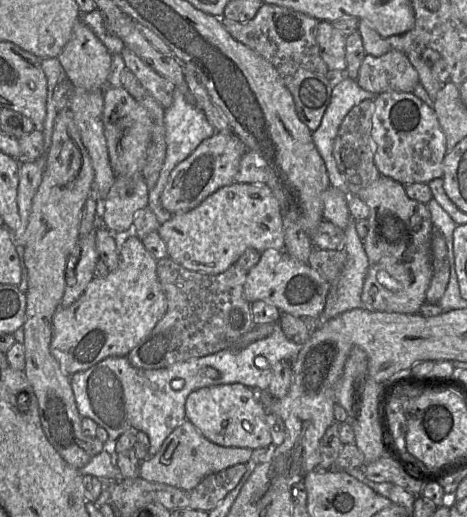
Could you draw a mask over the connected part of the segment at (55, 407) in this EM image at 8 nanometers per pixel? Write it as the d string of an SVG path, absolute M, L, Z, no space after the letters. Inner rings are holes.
M59 111L54 121L51 145L45 154L42 182L32 202L26 230L24 261L28 272L25 292L26 310L22 325L24 373L38 401L38 413L47 440L72 467L82 468L106 446L97 437L88 437L82 430L80 415L70 376L50 352L53 316L66 287L66 264L78 239L81 215L91 195L94 169L72 111Z

